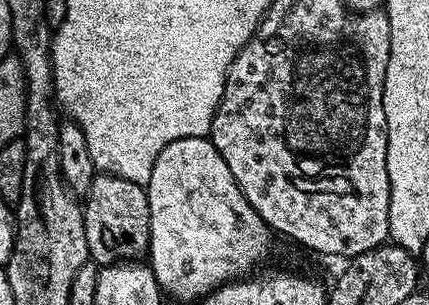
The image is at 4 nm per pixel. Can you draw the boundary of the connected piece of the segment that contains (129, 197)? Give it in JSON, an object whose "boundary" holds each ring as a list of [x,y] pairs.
{"boundary":[[[109,174],[95,175],[82,204],[89,259],[99,266],[138,262],[150,251],[150,207],[143,185]]]}

